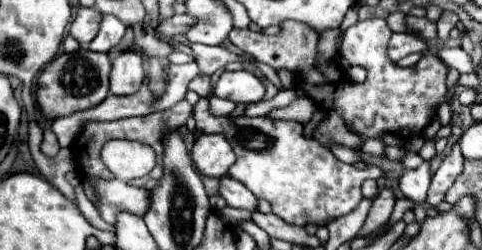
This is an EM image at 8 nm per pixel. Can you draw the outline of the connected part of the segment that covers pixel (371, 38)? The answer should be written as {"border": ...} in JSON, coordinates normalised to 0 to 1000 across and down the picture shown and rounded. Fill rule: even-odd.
{"border":[[[766,76],[766,84],[745,84],[737,100],[728,100],[716,140],[712,140],[712,228],[728,252],[728,260],[749,260],[761,276],[761,316],[757,332],[732,332],[724,324],[724,308],[716,300],[716,284],[695,252],[695,244],[674,244],[662,236],[658,212],[658,172],[662,172],[662,140],[654,140],[654,124],[645,124],[645,108],[637,108],[633,92],[612,92],[612,84],[587,84],[583,92],[583,124],[575,140],[550,140],[550,132],[529,132],[521,116],[479,116],[475,156],[488,188],[496,188],[500,204],[525,220],[533,244],[566,268],[566,276],[595,276],[604,292],[612,292],[612,356],[624,356],[633,372],[633,388],[641,388],[645,404],[658,412],[662,436],[678,444],[678,468],[658,500],[658,516],[649,524],[649,556],[662,564],[674,588],[687,580],[712,580],[724,596],[749,596],[753,556],[766,548],[795,548],[803,532],[811,540],[828,540],[836,548],[873,548],[878,516],[886,508],[890,476],[898,468],[907,420],[919,404],[919,388],[927,380],[927,340],[923,340],[923,308],[927,308],[927,268],[923,252],[907,228],[907,220],[878,220],[873,244],[857,268],[828,268],[820,260],[807,220],[803,220],[803,188],[797,172],[807,168],[813,124],[803,108],[799,76]]]}

